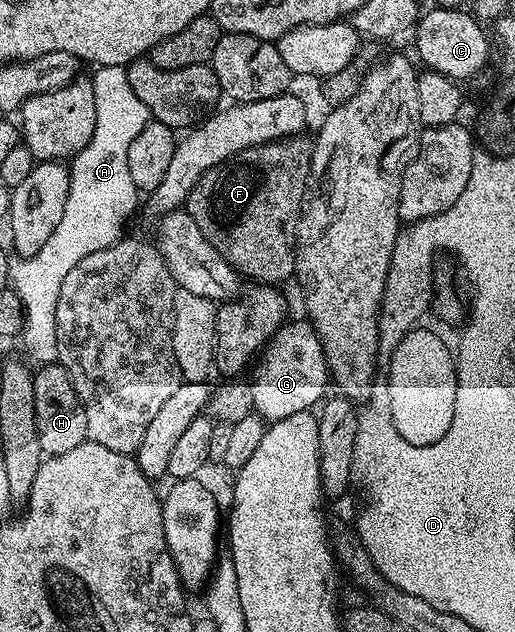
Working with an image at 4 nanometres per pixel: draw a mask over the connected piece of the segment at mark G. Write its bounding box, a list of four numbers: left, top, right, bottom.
[249,320,329,422]

